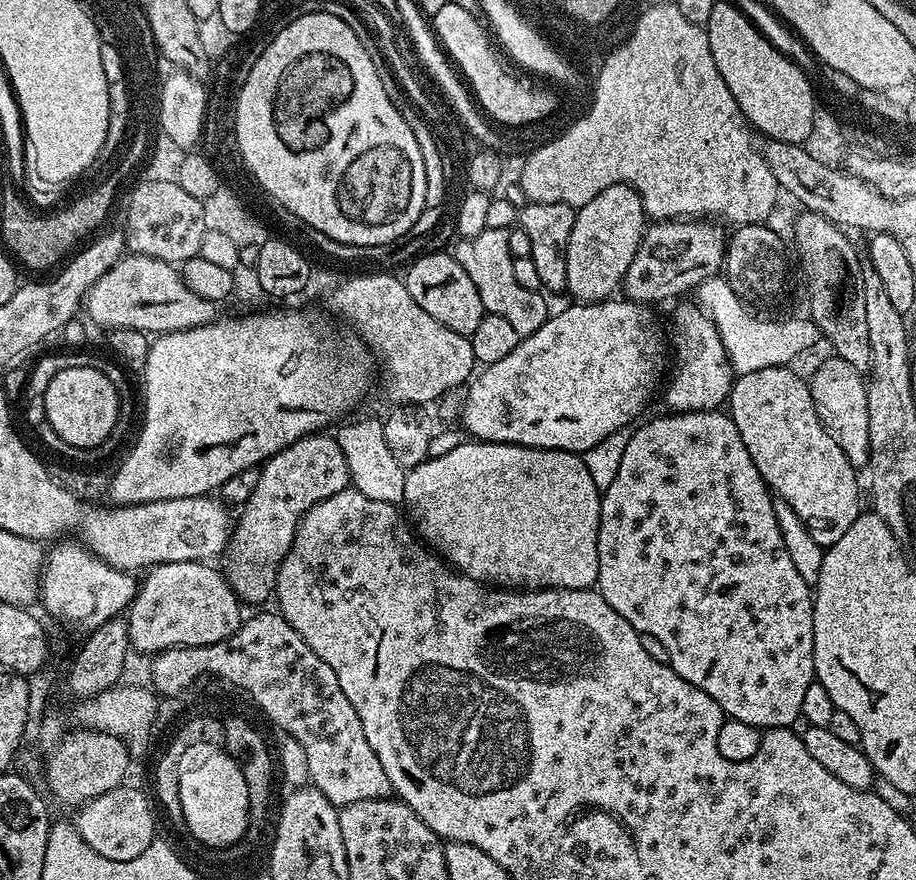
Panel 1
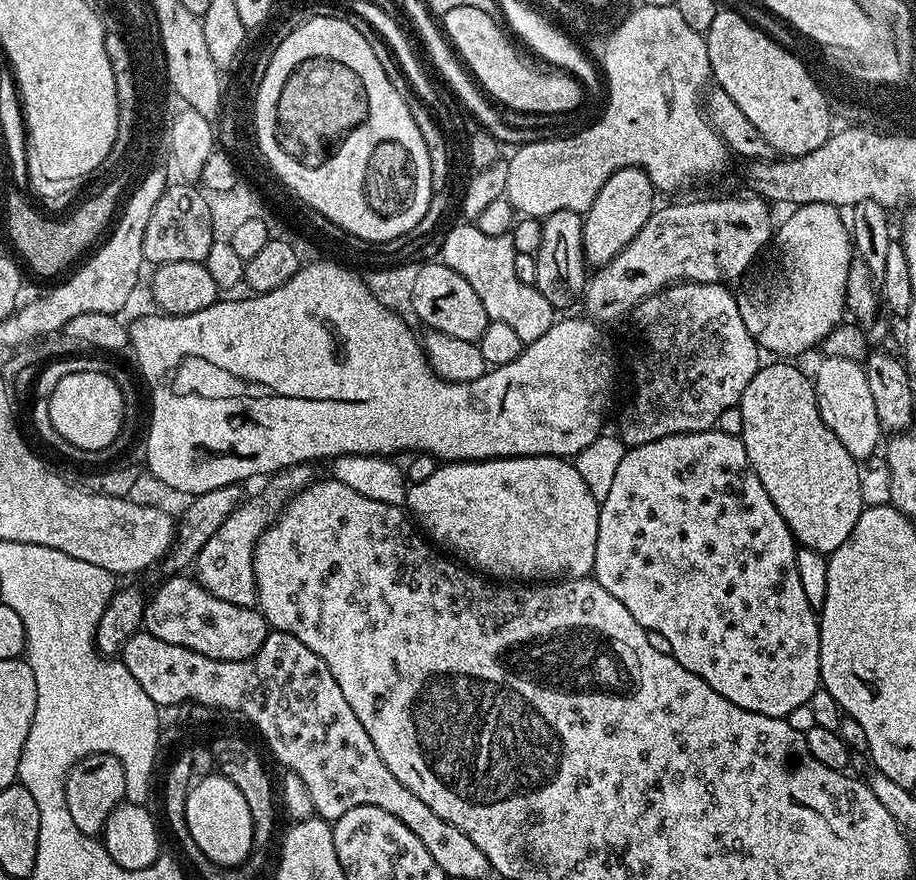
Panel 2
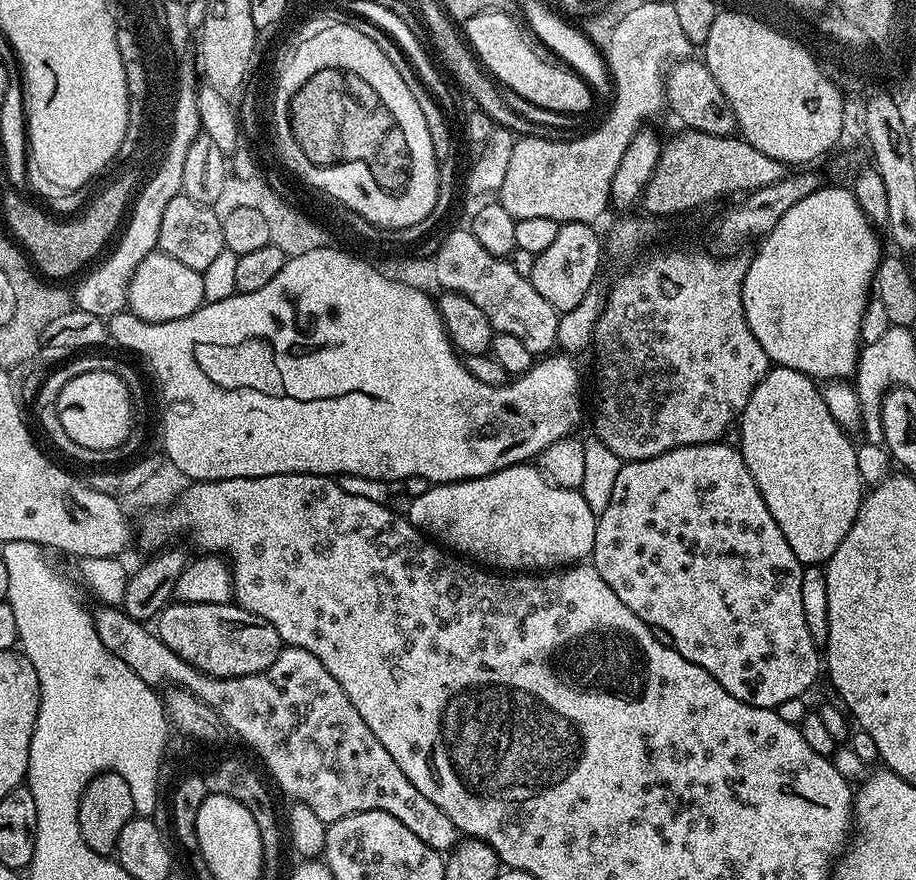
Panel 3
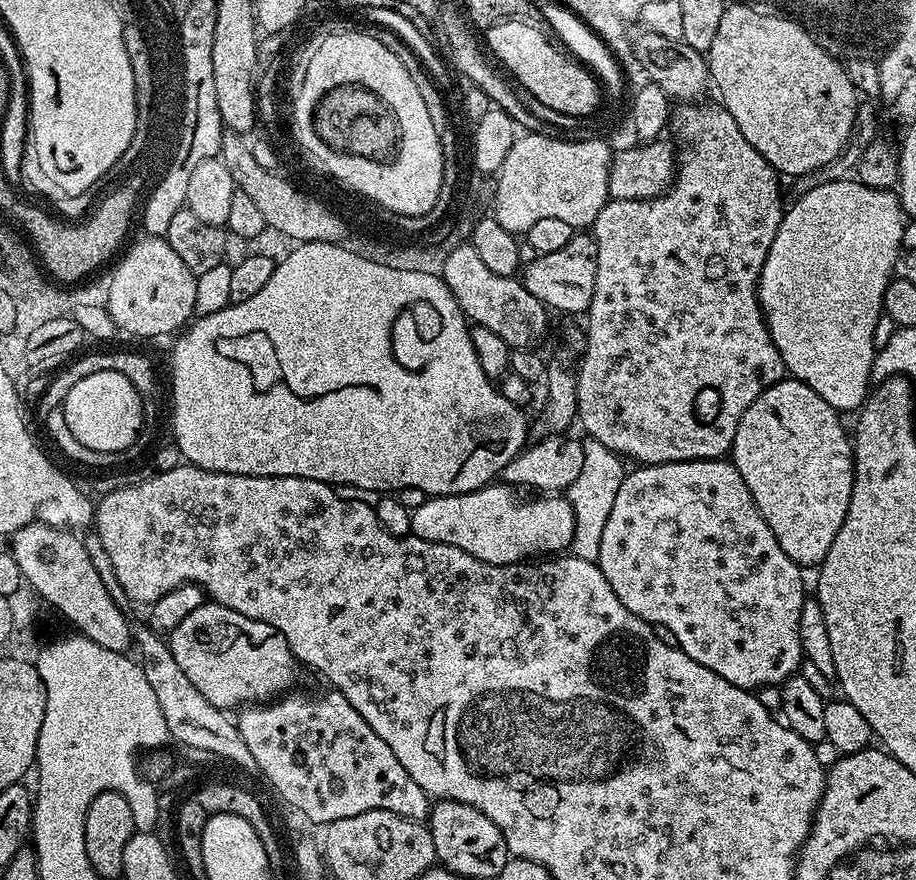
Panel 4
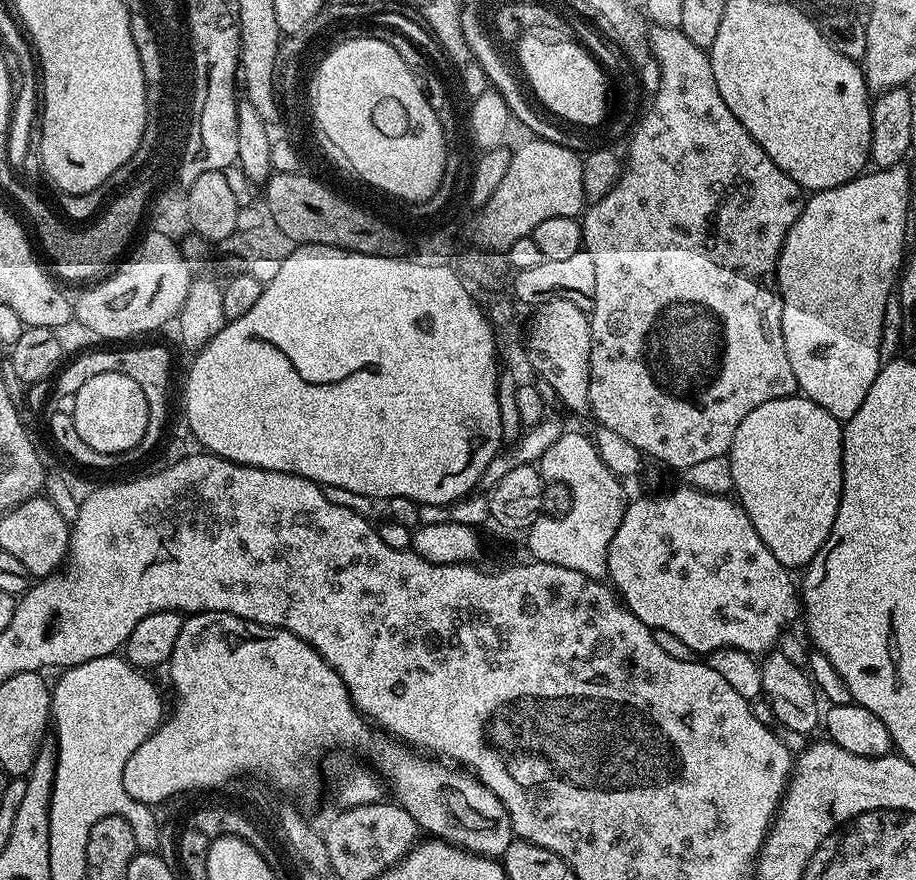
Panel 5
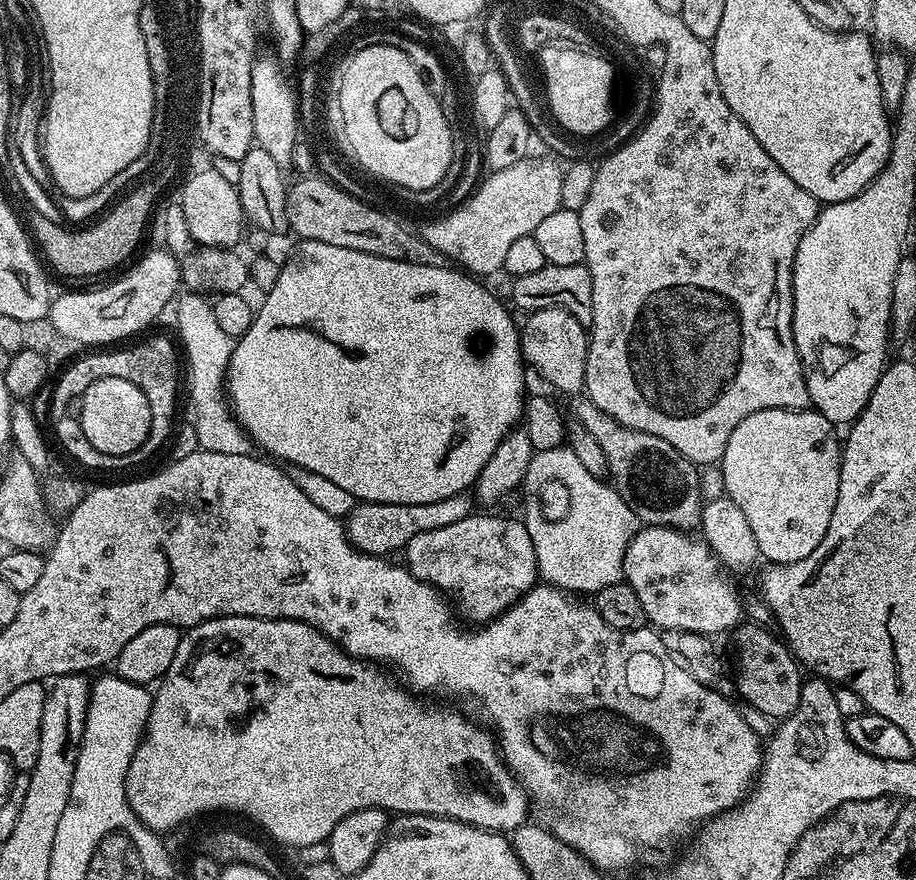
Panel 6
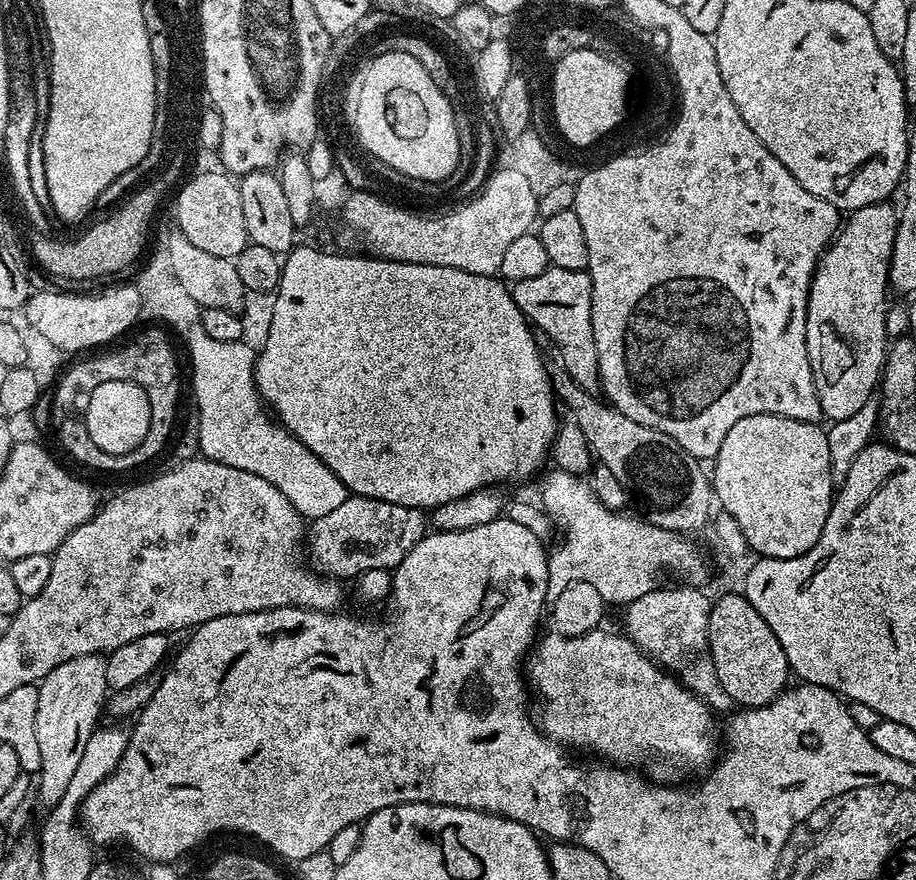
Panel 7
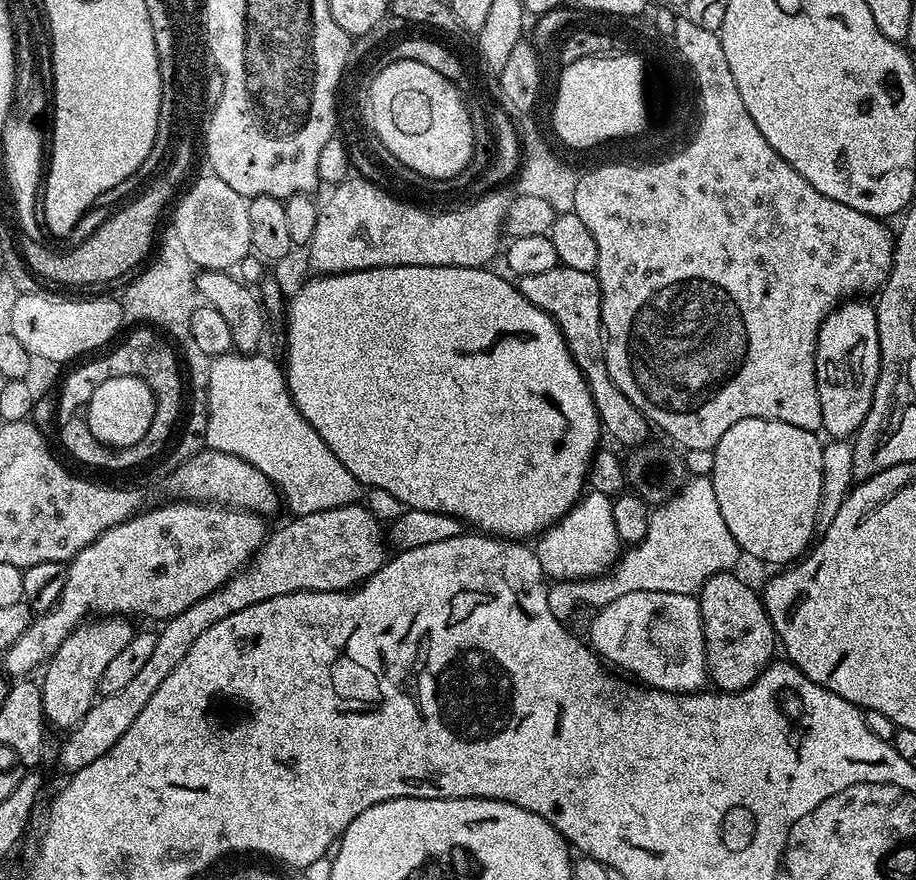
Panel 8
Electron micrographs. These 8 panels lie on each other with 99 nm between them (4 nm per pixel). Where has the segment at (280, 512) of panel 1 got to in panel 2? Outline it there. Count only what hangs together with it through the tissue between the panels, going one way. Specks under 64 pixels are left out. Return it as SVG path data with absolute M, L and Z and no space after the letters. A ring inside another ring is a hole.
M295 464L293 468L286 468L283 472L275 473L267 481L268 484L257 496L250 495L218 526L214 538L202 546L202 550L196 555L194 565L194 578L214 598L222 598L226 602L234 602L236 606L251 608L257 603L256 571L256 543L260 541L261 534L268 529L281 508L300 492L308 484L313 483L314 470L312 464Z

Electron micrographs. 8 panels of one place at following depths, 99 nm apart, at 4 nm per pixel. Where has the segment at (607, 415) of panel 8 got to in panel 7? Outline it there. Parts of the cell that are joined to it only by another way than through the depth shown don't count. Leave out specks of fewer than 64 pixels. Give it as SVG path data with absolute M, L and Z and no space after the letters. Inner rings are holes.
M549 266L534 278L522 278L511 285L510 291L518 310L529 324L540 328L551 343L560 348L565 370L584 391L599 397L600 371L598 370L598 346L594 346L594 322L592 321L592 283L587 271L562 270Z

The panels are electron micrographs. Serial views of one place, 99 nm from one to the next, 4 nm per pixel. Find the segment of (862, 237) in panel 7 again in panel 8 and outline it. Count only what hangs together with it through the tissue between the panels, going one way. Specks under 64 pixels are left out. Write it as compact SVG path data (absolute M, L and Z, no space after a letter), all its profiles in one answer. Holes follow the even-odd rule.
M852 298L832 309L822 322L816 339L816 385L822 402L823 431L832 438L852 438L859 432L862 422L872 405L874 386L878 382L880 355L878 354L878 322L871 303L863 304L860 298Z

